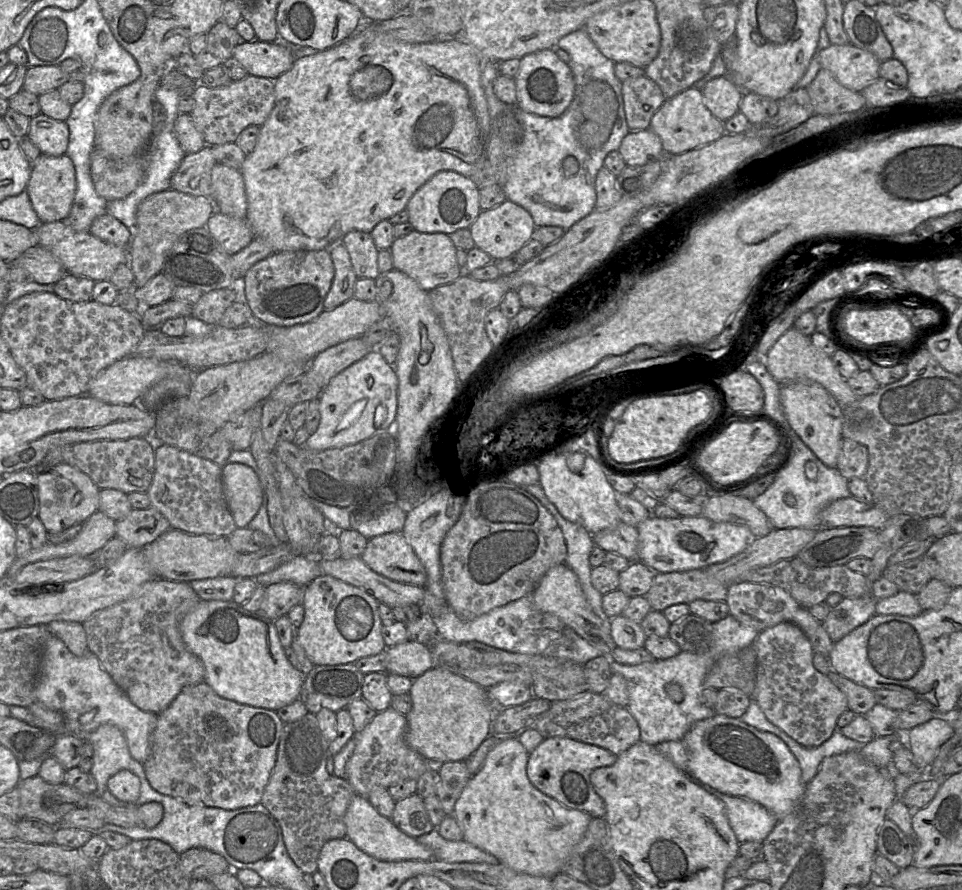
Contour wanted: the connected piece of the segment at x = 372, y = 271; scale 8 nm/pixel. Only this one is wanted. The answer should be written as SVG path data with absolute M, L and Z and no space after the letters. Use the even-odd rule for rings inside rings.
M352 230L344 235L342 244L347 249L357 278L376 279L380 274L376 247L370 233Z

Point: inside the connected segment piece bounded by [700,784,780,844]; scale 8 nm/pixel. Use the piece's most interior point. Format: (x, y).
(750, 821)

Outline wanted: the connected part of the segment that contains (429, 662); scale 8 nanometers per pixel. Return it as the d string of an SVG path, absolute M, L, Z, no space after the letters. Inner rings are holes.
M412 640L388 647L385 652L386 673L415 679L434 667L431 646Z

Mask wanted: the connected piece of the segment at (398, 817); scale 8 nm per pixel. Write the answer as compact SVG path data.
M417 793L396 801L391 820L401 831L414 838L434 829L424 800Z

